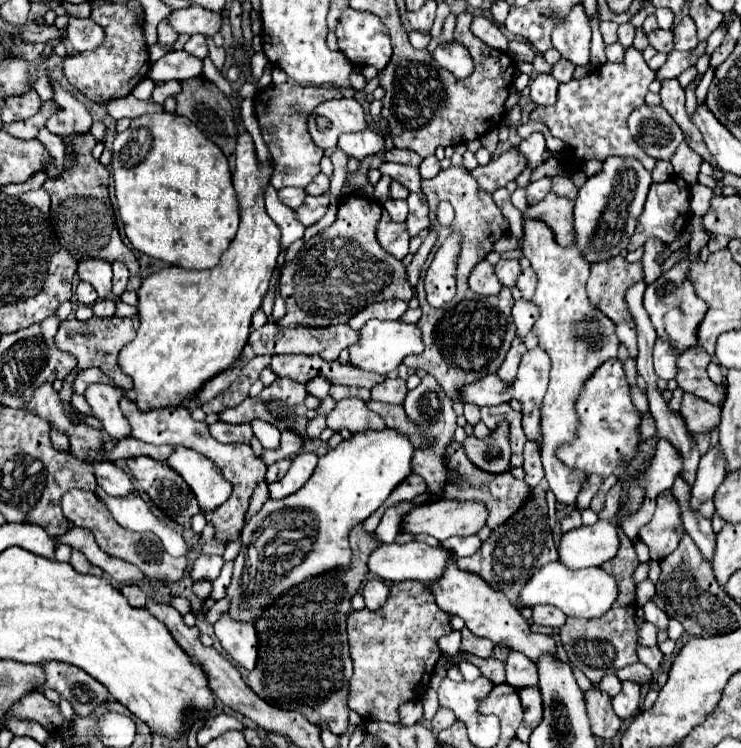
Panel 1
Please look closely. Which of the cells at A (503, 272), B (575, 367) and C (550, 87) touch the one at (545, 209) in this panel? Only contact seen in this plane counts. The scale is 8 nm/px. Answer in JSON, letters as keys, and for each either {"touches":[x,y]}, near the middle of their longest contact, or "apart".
{"A":"apart","B":{"touches":[551,232]},"C":"apart"}

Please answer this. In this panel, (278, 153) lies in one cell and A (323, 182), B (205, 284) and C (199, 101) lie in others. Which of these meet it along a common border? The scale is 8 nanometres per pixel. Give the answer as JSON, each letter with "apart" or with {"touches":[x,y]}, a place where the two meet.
{"A":{"touches":[311,180]},"B":{"touches":[271,171]},"C":"apart"}

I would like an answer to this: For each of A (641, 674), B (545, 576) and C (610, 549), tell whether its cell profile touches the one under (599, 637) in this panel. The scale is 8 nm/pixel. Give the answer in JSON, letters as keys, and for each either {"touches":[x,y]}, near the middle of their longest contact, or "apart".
{"A":{"touches":[627,666]},"B":{"touches":[609,606]},"C":{"touches":[616,551]}}

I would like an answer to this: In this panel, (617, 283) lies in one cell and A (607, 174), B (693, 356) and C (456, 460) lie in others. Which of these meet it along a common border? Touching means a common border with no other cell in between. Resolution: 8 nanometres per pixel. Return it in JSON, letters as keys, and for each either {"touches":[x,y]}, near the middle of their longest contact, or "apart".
{"A":{"touches":[607,259]},"B":"apart","C":"apart"}

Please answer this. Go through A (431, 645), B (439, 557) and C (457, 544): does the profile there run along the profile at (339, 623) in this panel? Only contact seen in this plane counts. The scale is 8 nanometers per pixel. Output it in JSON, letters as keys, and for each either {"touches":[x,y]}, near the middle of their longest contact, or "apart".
{"A":{"touches":[351,661]},"B":{"touches":[369,556]},"C":"apart"}

